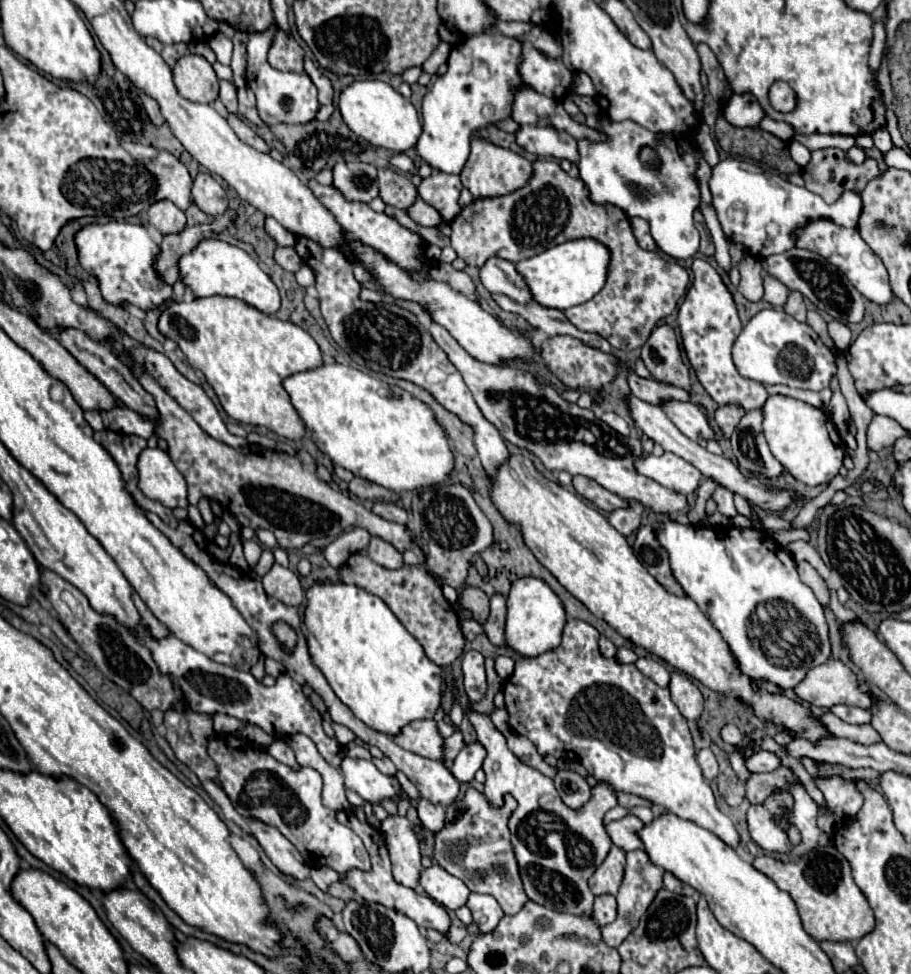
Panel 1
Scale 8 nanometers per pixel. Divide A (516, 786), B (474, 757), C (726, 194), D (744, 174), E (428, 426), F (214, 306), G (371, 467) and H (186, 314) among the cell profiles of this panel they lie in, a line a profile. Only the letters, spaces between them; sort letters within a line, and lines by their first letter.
A
B
C D
E G
F H

